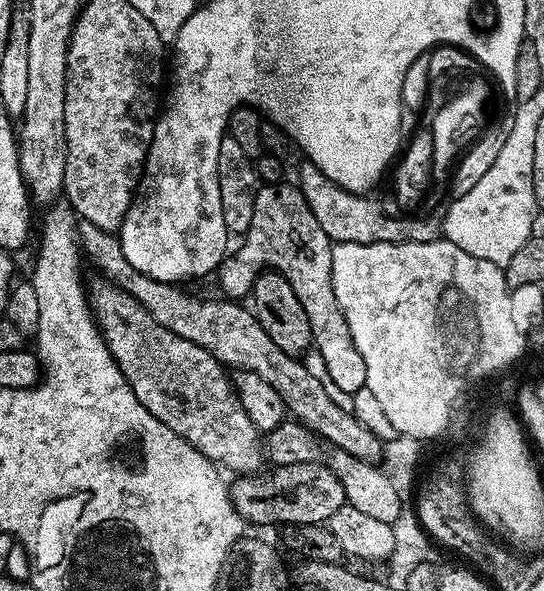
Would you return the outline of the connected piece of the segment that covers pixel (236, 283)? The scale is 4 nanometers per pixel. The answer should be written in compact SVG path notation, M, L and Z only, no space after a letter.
M264 183L257 188L254 219L250 219L250 227L243 238L244 246L236 253L240 273L228 273L221 279L220 289L224 292L221 294L228 299L247 298L262 267L282 274L290 287L294 287L294 295L298 295L298 303L302 303L306 311L306 319L310 319L312 343L315 352L320 352L317 353L318 359L325 364L331 384L356 395L359 389L363 390L366 386L366 362L362 360L358 347L354 347L350 327L346 327L346 315L342 315L342 307L338 307L338 299L334 299L334 243L326 231L318 227L318 219L314 219L314 211L310 211L299 188L295 184L288 184Z

